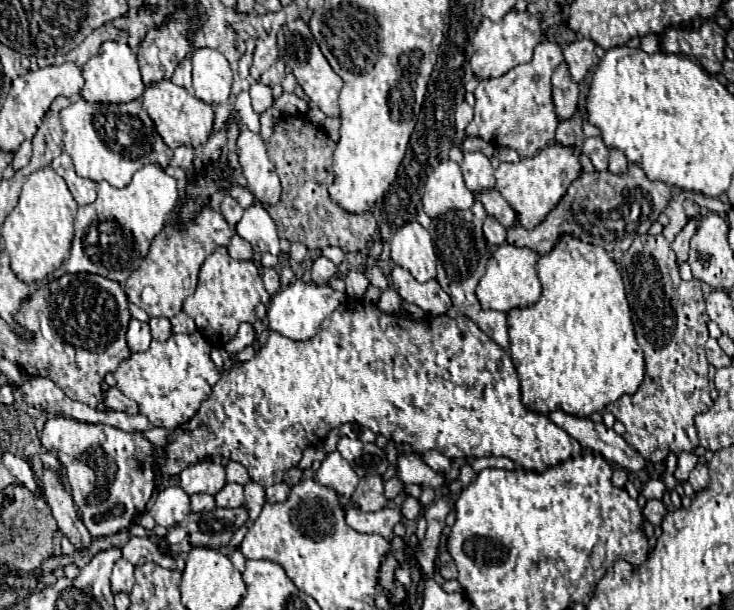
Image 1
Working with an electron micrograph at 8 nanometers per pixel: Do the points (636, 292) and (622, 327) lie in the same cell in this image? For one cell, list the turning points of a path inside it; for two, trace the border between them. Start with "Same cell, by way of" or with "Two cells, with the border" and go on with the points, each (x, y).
Two cells, with the border (616, 259), (631, 309), (635, 336), (638, 345), (640, 345), (643, 351)

